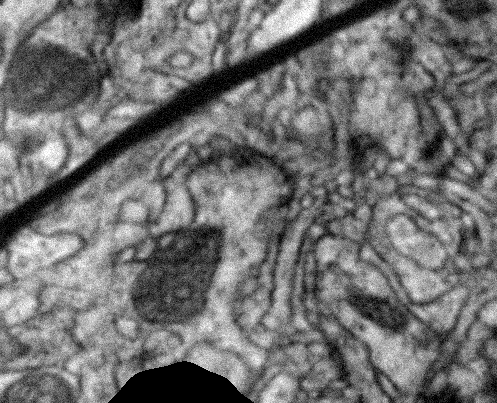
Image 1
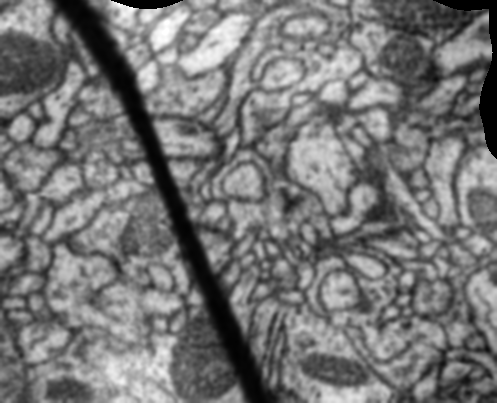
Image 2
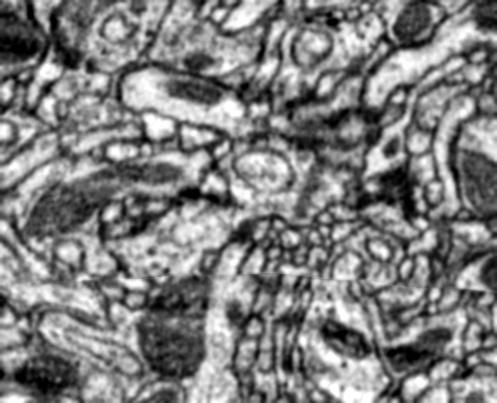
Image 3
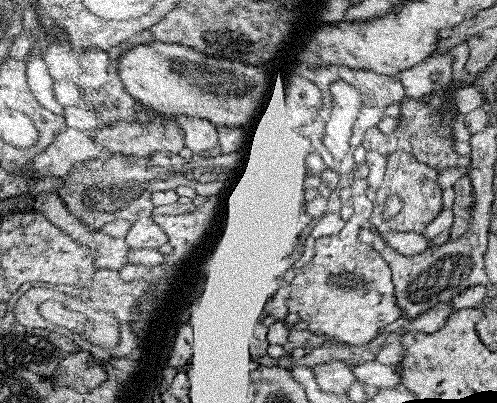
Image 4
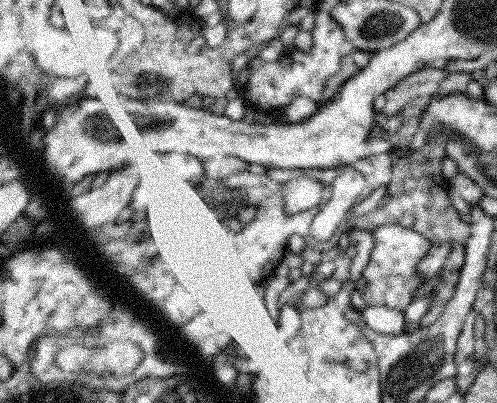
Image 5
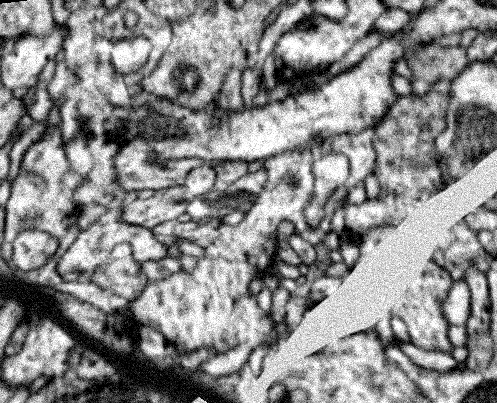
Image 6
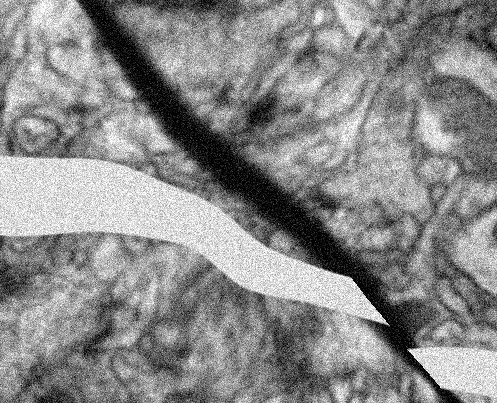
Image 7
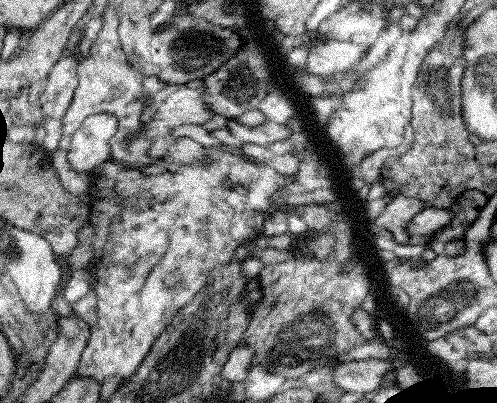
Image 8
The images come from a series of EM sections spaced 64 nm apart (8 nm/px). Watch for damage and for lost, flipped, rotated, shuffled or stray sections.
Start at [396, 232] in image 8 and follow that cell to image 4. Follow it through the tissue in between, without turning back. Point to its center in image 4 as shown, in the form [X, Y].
[418, 184]

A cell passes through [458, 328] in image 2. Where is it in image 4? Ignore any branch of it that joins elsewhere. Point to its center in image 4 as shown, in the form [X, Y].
[495, 261]

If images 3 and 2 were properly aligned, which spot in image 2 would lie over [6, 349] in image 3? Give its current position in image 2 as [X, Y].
[31, 368]

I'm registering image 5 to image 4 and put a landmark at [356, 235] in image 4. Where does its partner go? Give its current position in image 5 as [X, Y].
[341, 309]

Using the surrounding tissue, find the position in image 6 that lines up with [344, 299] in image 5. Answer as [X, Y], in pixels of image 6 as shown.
[380, 330]

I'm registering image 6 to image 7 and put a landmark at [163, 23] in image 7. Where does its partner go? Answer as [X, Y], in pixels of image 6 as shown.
[183, 9]

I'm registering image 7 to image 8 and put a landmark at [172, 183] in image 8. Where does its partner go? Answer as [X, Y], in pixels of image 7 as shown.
[48, 282]

